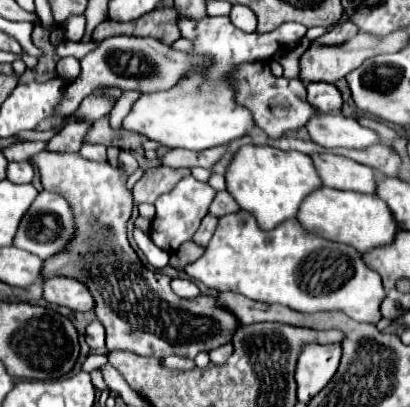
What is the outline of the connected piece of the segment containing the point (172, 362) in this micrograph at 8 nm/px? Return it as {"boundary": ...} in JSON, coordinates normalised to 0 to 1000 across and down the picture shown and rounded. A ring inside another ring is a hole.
{"boundary":[[[412,872],[402,882],[402,902],[446,912],[446,907],[471,907],[476,902],[476,887],[471,882],[456,882],[456,877],[441,877],[441,872]]]}

